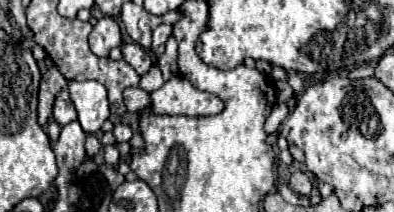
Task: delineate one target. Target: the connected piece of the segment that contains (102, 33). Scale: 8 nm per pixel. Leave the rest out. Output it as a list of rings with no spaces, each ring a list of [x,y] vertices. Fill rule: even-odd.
[[[103,17],[99,19],[99,23],[93,27],[91,35],[89,35],[89,45],[91,51],[99,57],[109,57],[109,51],[113,47],[119,47],[121,41],[121,31],[119,25],[111,19],[111,17]]]

